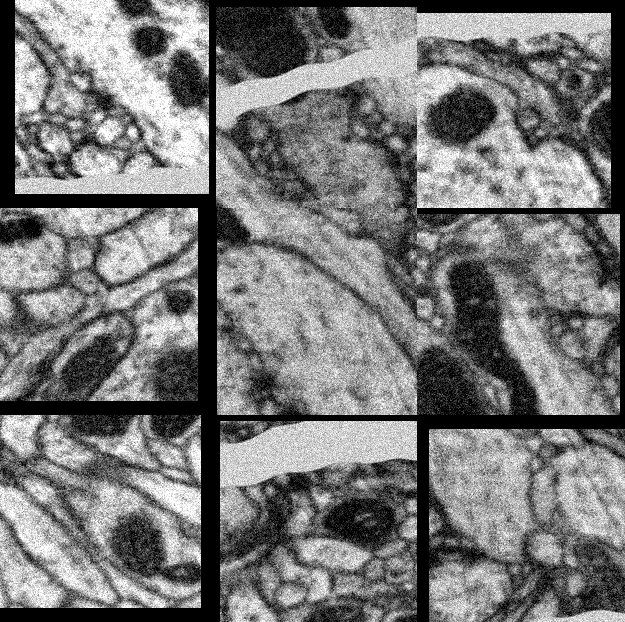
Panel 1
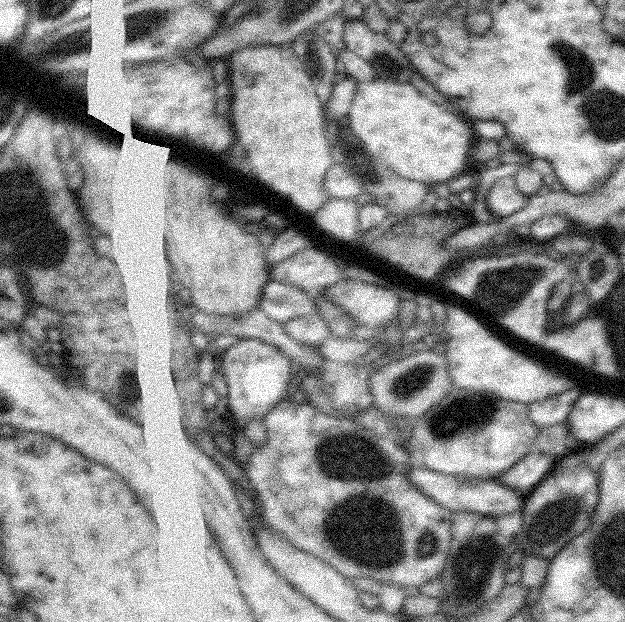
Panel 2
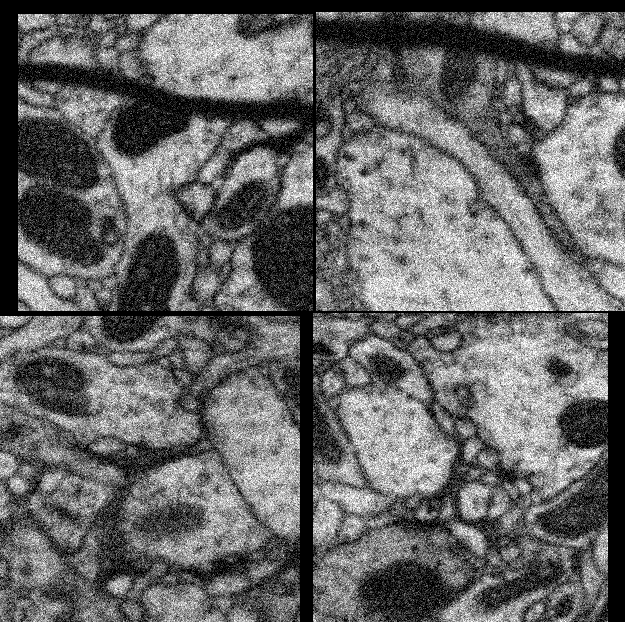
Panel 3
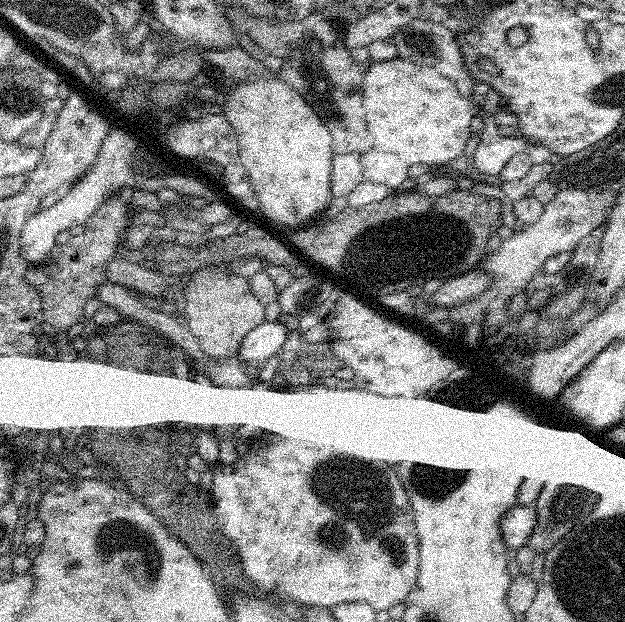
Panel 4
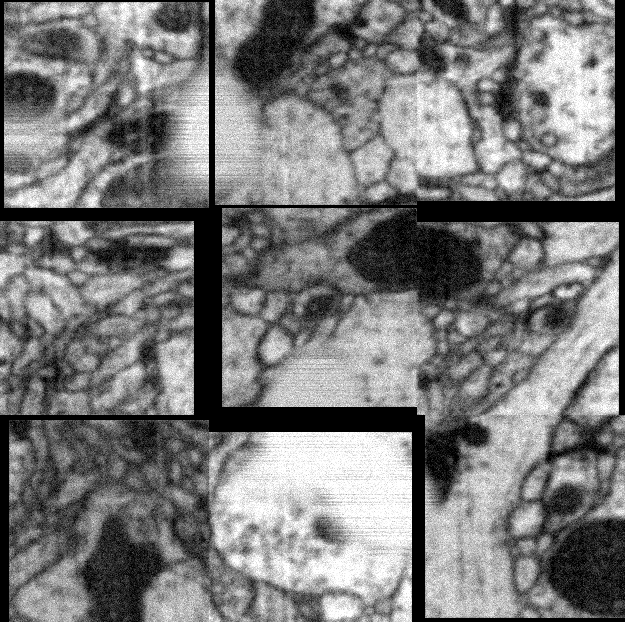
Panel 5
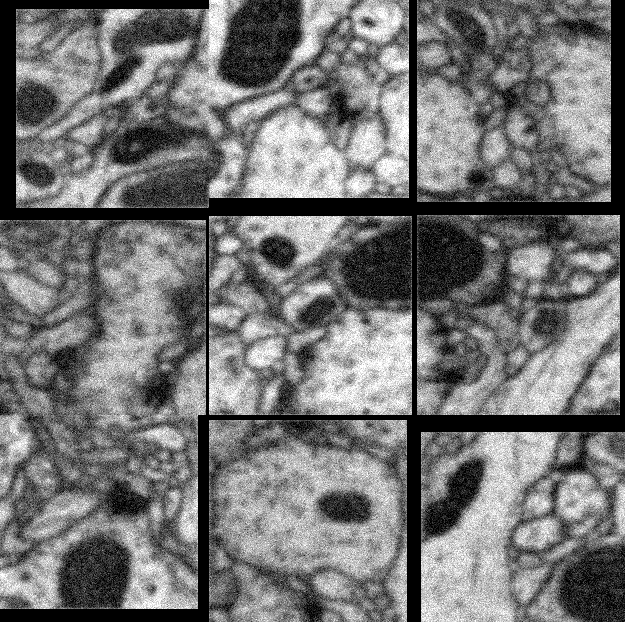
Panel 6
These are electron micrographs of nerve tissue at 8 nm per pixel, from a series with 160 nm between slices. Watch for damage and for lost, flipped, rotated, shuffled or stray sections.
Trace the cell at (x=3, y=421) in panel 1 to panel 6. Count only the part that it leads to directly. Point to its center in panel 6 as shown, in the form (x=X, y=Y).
(x=260, y=354)

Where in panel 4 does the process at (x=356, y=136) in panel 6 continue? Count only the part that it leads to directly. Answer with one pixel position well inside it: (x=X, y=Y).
(x=346, y=171)

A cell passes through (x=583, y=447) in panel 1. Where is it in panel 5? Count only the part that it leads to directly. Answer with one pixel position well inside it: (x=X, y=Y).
(x=421, y=120)

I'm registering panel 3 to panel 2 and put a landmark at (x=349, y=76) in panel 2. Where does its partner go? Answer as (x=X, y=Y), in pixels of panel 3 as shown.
(x=328, y=373)

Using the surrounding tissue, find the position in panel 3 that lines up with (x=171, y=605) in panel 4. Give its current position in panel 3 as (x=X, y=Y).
(x=488, y=272)

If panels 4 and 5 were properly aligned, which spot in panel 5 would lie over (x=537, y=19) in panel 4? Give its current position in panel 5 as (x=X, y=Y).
(x=530, y=22)

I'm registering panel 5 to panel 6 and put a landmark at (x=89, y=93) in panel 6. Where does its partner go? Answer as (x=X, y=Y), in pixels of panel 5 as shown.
(x=77, y=85)

